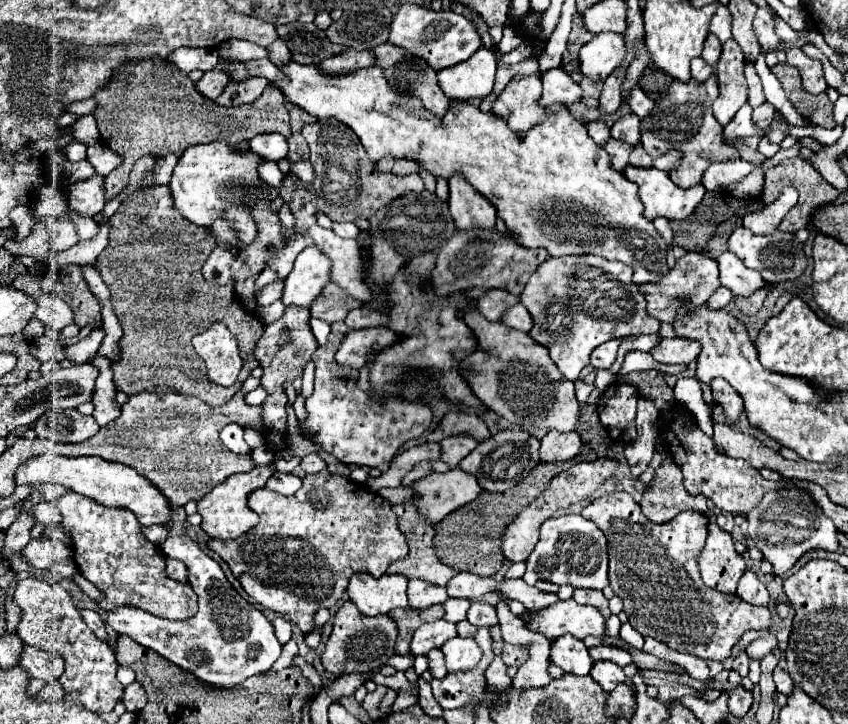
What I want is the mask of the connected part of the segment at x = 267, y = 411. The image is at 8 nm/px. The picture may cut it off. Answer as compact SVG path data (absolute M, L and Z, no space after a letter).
M286 306L282 318L270 322L264 326L264 334L256 346L256 358L260 360L262 368L264 368L264 376L262 376L262 386L268 390L268 398L264 400L262 408L264 408L264 422L272 428L270 434L266 436L268 444L272 450L282 450L286 448L286 410L284 404L288 402L282 384L284 382L292 382L294 378L302 376L302 366L310 360L310 356L314 354L314 350L318 348L318 342L310 330L310 306Z

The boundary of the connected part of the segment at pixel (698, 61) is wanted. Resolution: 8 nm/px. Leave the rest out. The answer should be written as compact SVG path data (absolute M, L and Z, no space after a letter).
M694 58L692 62L692 78L698 82L706 82L712 76L714 68L710 64L706 64L702 58Z

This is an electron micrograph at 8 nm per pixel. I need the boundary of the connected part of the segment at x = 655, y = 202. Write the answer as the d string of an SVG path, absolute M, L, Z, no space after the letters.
M626 166L626 170L622 170L622 174L630 180L630 182L636 182L638 184L638 196L644 204L644 218L648 220L656 220L656 218L666 218L666 220L684 220L688 218L694 208L702 202L704 194L706 194L706 188L702 184L698 186L692 186L688 190L684 188L678 188L670 176L662 170L656 170L656 168L636 168L636 166Z

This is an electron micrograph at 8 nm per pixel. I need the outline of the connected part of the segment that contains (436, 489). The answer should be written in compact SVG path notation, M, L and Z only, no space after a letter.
M458 466L452 468L452 470L446 472L446 474L434 472L434 474L426 476L426 478L422 478L422 480L414 482L414 484L408 486L408 488L398 486L398 488L382 488L382 490L378 490L378 494L380 494L388 504L392 504L392 506L394 506L394 504L404 504L404 502L408 502L408 500L412 498L412 494L420 494L418 512L420 512L422 516L426 516L432 524L438 524L444 516L448 516L448 514L454 512L456 508L460 508L460 506L464 506L464 504L476 500L480 492L482 492L482 488L480 488L478 480L476 480L474 476L462 472Z

